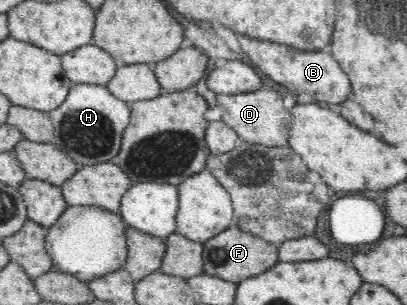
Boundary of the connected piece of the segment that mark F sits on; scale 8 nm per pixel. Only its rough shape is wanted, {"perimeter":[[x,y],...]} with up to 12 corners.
{"perimeter":[[229,227],[203,243],[208,275],[238,284],[278,263],[278,244]]}

